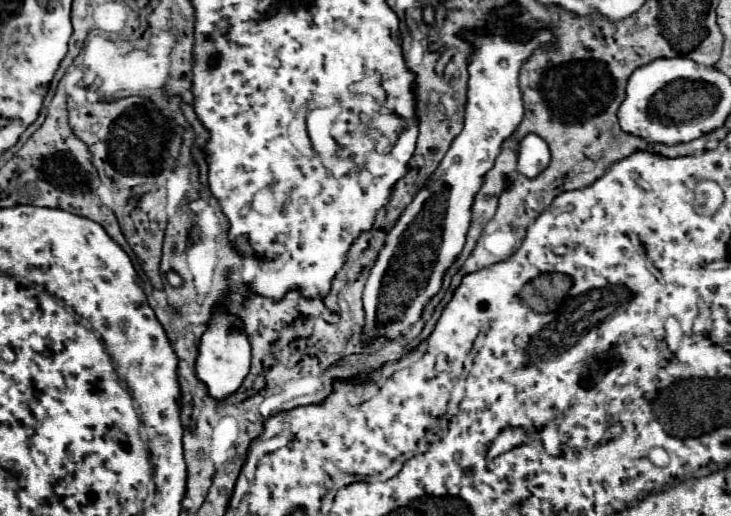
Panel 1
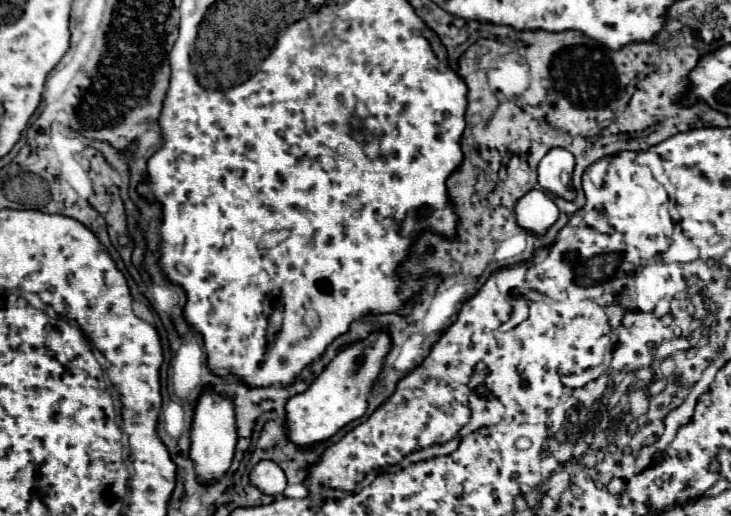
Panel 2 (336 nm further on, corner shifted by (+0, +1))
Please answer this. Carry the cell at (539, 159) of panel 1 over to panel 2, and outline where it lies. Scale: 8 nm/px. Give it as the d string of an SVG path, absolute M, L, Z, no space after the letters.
M551 149L539 163L539 185L553 197L573 201L577 195L571 185L573 169L575 157L567 149Z

